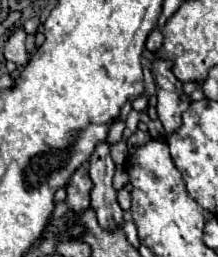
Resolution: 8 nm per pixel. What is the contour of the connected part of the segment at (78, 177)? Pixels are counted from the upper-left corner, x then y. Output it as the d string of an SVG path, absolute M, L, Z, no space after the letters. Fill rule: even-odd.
M82 165L68 181L68 195L66 195L66 203L76 215L80 215L86 207L90 207L90 191L92 191L92 183L86 165Z

